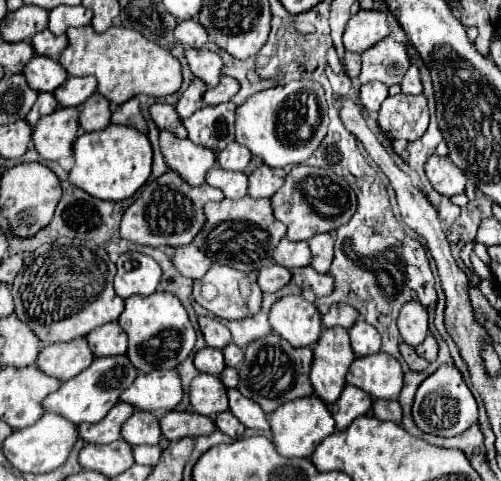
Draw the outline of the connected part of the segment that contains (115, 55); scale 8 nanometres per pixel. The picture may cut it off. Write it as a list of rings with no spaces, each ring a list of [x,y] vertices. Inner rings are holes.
[[[92,26],[66,30],[70,40],[68,48],[62,52],[60,62],[70,76],[92,74],[98,80],[98,92],[104,94],[112,104],[124,104],[132,96],[148,94],[162,98],[174,94],[182,86],[182,66],[168,50],[146,40],[142,34],[130,28],[112,26],[110,30],[98,34]]]

